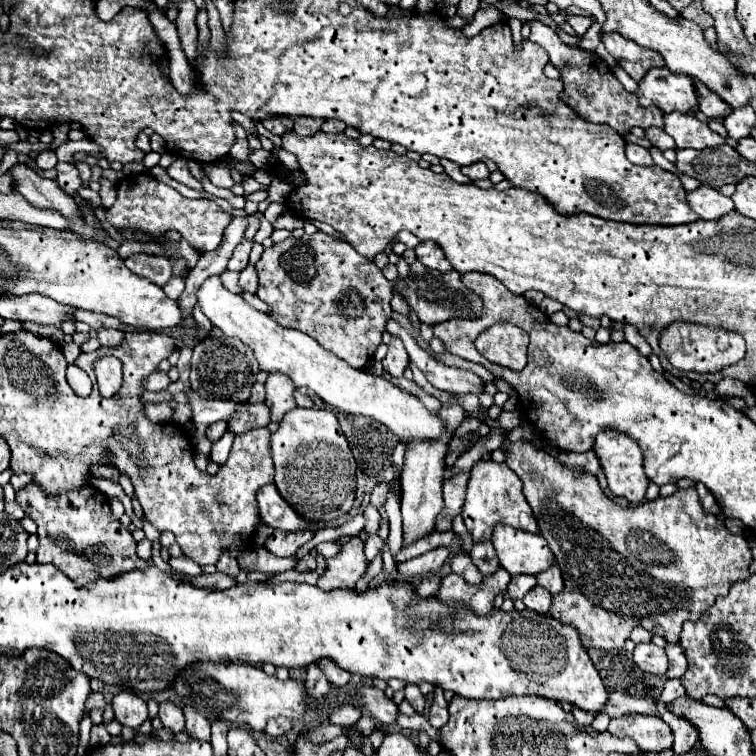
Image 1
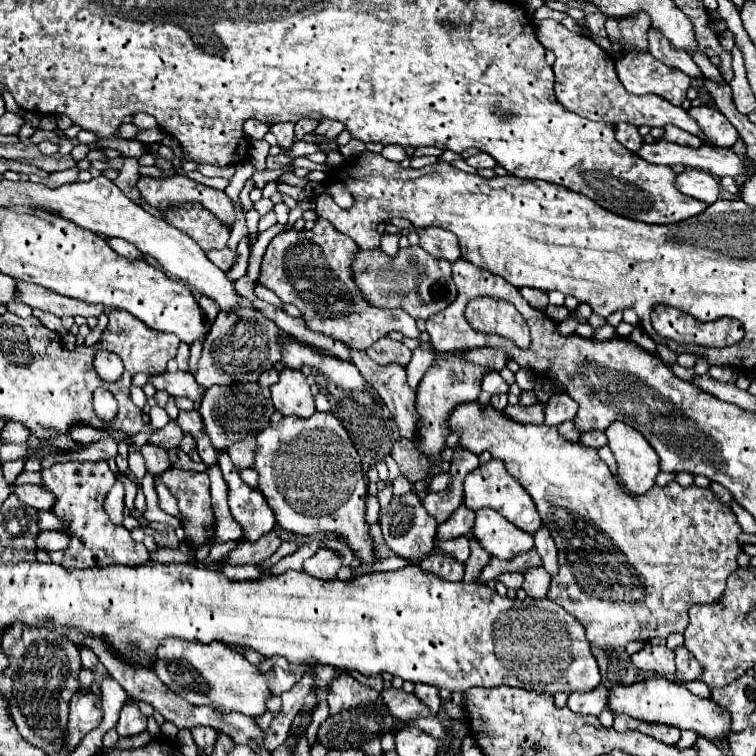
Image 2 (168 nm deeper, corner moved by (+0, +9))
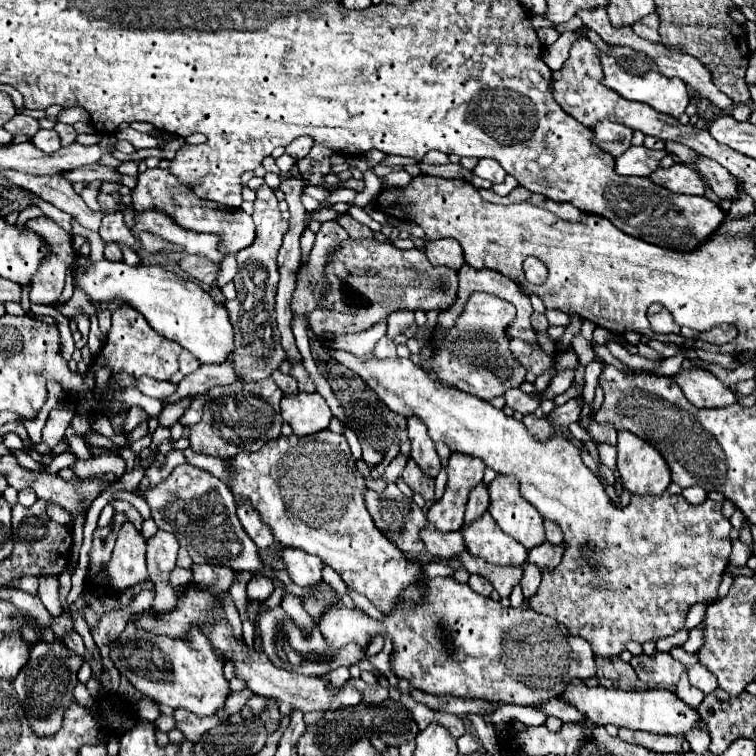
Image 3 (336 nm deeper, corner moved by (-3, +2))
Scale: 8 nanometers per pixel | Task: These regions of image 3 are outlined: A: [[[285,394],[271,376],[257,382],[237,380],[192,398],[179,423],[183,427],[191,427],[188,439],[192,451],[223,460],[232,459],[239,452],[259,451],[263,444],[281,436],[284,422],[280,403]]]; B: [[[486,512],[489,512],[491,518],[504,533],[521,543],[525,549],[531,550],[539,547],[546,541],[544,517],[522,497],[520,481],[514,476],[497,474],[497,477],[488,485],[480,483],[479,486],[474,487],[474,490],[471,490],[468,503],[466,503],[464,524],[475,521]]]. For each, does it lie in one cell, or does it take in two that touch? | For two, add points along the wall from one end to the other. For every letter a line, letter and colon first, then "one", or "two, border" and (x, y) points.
A: two, border (205, 395), (200, 419), (190, 426)
B: two, border (487, 485), (486, 489), (489, 496), (488, 511)

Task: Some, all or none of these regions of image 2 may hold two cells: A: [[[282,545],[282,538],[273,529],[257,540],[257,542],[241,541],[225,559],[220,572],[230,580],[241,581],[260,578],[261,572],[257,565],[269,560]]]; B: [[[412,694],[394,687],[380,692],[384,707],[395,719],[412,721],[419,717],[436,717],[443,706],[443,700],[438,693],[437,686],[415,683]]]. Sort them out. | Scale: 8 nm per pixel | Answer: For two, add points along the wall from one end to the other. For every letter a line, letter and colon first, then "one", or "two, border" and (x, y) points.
A: two, border (225, 565), (241, 564), (256, 565)
B: two, border (412, 693), (427, 708), (428, 715)

